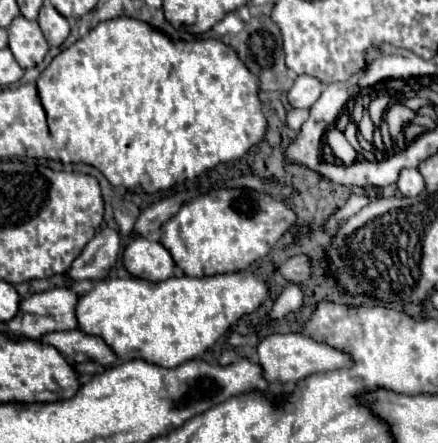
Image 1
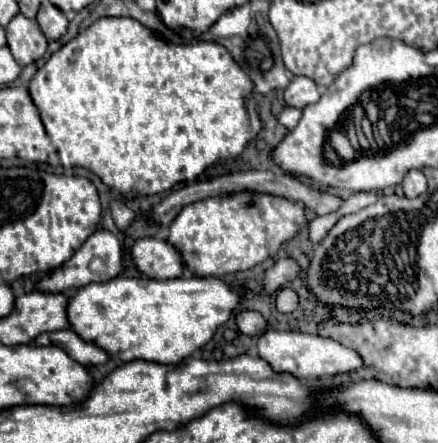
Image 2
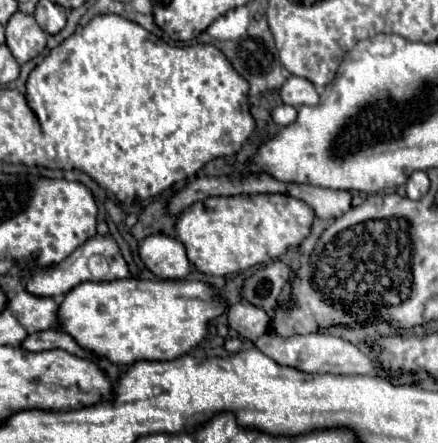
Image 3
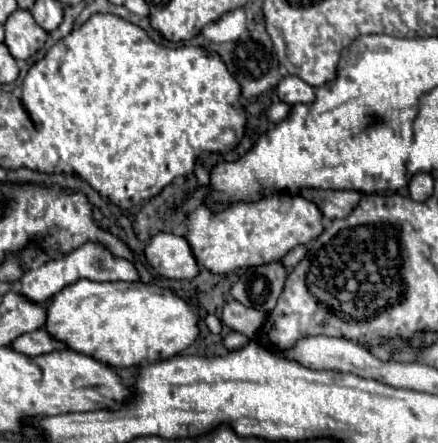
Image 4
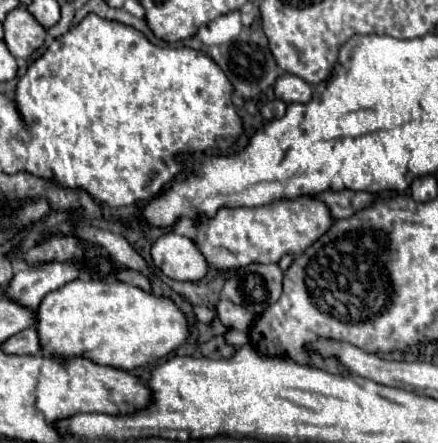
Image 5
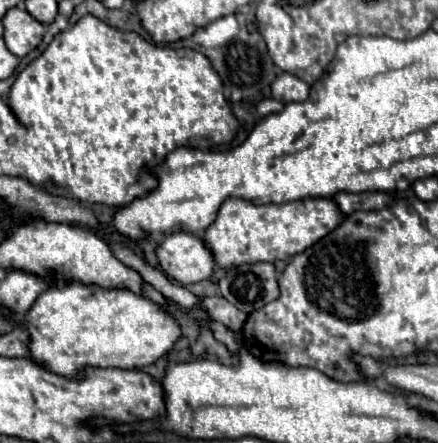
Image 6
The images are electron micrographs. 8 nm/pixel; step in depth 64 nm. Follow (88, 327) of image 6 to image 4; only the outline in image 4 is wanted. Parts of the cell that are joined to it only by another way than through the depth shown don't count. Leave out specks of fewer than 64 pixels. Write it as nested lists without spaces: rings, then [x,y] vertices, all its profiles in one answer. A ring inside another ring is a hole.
[[[78,280],[50,298],[44,330],[66,348],[92,356],[114,368],[142,366],[176,356],[196,336],[196,310],[184,298],[144,282]]]

